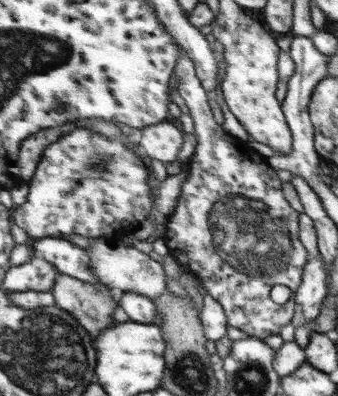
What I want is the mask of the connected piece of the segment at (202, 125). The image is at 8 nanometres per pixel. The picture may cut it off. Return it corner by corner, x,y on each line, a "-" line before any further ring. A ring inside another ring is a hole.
181,49
182,55
175,72
180,82
175,88
185,100
188,112
194,120
197,146
188,161
190,176
183,184
175,213
167,217
163,239
169,254
179,265
196,274
207,293
223,305
230,325
244,330
247,334
266,339
269,335
279,334
283,326
294,319
295,300
292,296
285,304
277,304
271,300
269,292
273,286
282,285
295,293
303,283
309,253
301,240
301,210
285,200
283,182
277,176
277,171
267,161
255,164
255,160
249,156
251,148
239,150
239,140
229,136
223,126
215,122
208,90
201,86
193,59
185,49

